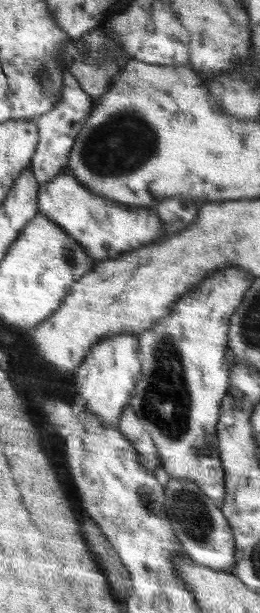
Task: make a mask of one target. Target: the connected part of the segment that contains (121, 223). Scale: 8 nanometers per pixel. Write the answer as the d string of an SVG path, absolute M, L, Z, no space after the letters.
M67 166L52 181L40 185L37 196L39 213L51 219L73 237L87 257L96 262L116 259L142 245L146 246L161 237L165 229L156 210L126 207L124 204L92 193L75 180Z

